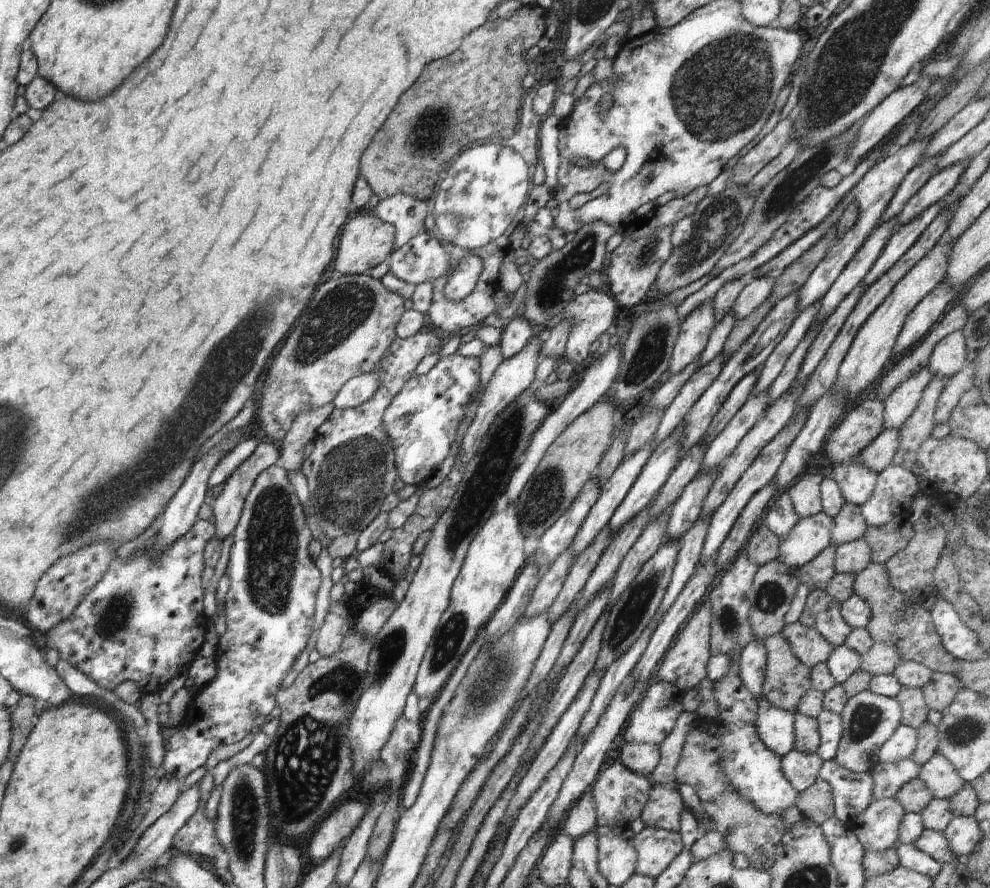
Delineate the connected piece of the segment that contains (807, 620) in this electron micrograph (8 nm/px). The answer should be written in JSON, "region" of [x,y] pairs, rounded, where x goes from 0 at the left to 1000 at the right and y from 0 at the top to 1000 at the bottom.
{"region":[[[830,663],[818,666],[807,702],[825,709],[842,730],[853,726],[862,708],[851,696],[849,678]]]}

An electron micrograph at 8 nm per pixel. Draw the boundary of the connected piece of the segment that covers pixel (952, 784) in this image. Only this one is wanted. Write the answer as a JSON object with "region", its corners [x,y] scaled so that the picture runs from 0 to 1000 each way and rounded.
{"region":[[[943,849],[933,863],[930,863],[928,876],[941,890],[943,900],[959,900],[974,887],[966,865],[952,851]]]}

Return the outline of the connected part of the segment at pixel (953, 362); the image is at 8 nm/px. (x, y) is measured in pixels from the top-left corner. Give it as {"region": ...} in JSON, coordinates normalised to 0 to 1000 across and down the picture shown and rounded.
{"region":[[[966,372],[945,387],[936,413],[942,425],[960,426],[976,410],[975,378],[972,373]]]}

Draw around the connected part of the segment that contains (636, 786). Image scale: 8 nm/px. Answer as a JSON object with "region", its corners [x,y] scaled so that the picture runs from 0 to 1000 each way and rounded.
{"region":[[[622,857],[612,867],[606,868],[604,876],[596,887],[601,905],[603,930],[634,932],[640,923],[646,922],[658,890],[658,874],[652,875],[642,872],[638,867],[634,867],[626,857]]]}

